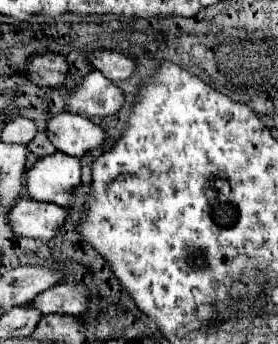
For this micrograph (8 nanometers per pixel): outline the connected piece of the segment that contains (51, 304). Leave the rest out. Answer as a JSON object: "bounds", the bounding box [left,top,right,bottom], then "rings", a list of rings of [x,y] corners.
{"bounds":[29,284,87,316],"rings":[[[57,284],[55,288],[49,288],[47,292],[41,292],[35,296],[35,300],[29,304],[37,308],[43,316],[49,314],[69,314],[69,316],[81,316],[87,308],[87,288],[79,284]]]}

